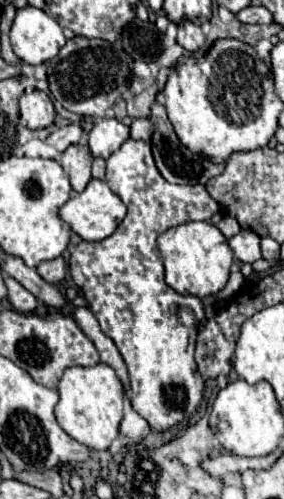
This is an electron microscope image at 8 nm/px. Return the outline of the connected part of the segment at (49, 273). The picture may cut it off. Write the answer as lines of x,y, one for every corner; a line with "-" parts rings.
57,257
51,261
43,261
41,265
37,265
37,271
47,283
59,283
65,277
65,259

